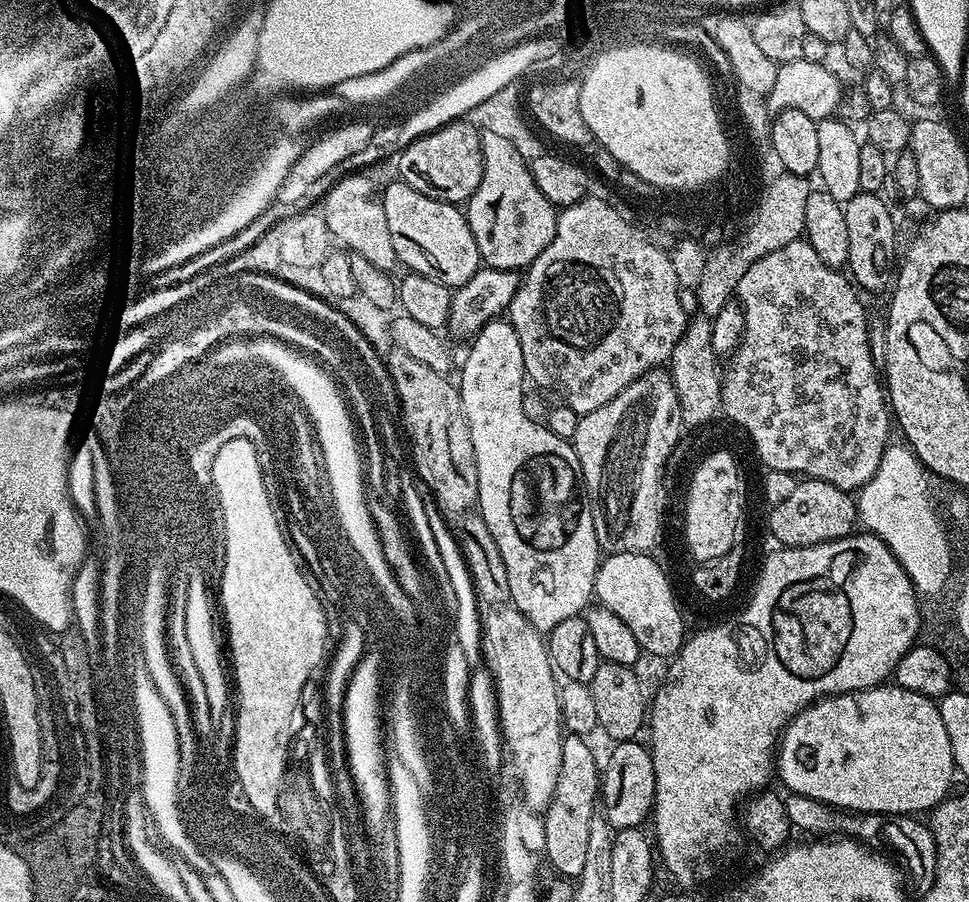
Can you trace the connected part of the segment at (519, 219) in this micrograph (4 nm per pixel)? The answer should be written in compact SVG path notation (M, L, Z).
M497 130L489 131L480 133L484 163L482 182L478 182L478 190L474 190L474 194L466 202L466 215L470 230L474 234L474 242L478 242L481 261L490 268L515 272L527 269L534 262L534 258L538 258L538 254L542 254L546 246L550 246L556 233L558 209L546 198L546 194L542 194L542 190L538 190L538 182L534 182L529 161Z

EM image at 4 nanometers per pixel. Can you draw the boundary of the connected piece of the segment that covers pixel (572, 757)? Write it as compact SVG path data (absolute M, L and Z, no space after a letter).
M565 735L562 742L562 766L558 774L556 793L552 795L544 816L544 852L556 872L579 878L586 862L590 839L590 822L598 812L598 797L602 783L602 768L596 764L589 741L582 736Z

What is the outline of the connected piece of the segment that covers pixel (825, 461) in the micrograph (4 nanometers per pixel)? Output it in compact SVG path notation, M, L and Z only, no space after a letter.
M801 238L790 242L790 246L782 246L782 250L774 250L774 254L766 254L758 258L758 262L754 262L750 270L742 274L742 282L738 282L735 295L744 310L744 336L730 357L732 369L729 372L727 369L720 381L720 407L723 415L728 415L740 427L737 429L743 430L747 436L756 439L759 451L763 453L763 458L768 461L768 464L783 470L789 468L801 478L830 482L844 492L855 493L874 478L878 464L882 461L884 449L890 444L890 438L888 438L890 405L886 399L885 385L878 375L878 365L872 360L868 341L870 316L864 313L864 304L860 301L861 293L843 271L826 266L826 262L818 258L814 246L810 246L807 239Z

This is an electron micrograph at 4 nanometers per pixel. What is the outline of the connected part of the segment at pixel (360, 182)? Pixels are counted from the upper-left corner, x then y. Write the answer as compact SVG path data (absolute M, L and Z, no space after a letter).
M356 172L340 178L329 191L324 193L323 198L310 208L309 213L313 218L322 219L331 237L344 244L347 251L364 256L373 266L387 272L393 271L394 266L397 267L399 260L393 242L390 240L390 228L386 221L383 199L380 197L378 186L376 188L375 184L366 177L366 174Z

